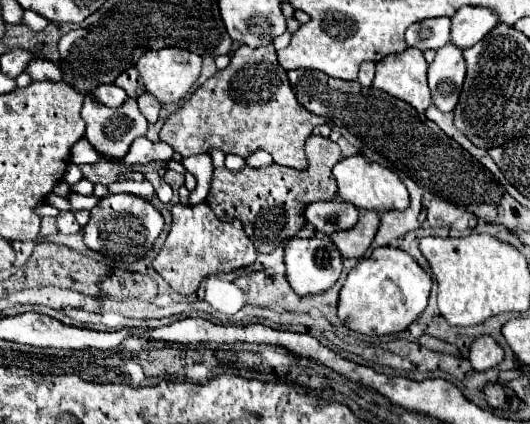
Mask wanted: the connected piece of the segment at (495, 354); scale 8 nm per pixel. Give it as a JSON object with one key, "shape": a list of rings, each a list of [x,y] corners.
{"shape":[[[481,335],[473,341],[469,349],[469,361],[473,369],[487,371],[493,365],[499,365],[503,361],[503,347],[489,335]]]}

